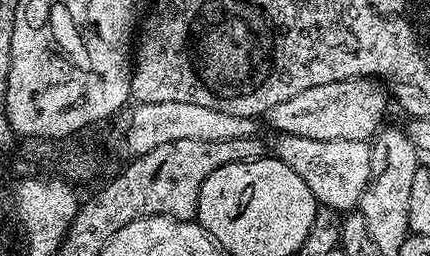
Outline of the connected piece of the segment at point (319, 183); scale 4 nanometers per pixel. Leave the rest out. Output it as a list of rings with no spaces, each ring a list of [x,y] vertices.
[[[278,135],[278,144],[272,147],[273,154],[292,173],[300,173],[304,177],[304,185],[312,189],[319,204],[331,207],[339,213],[350,213],[361,204],[362,194],[370,184],[372,157],[370,143],[360,141],[316,141],[312,137],[296,137],[295,135]]]

